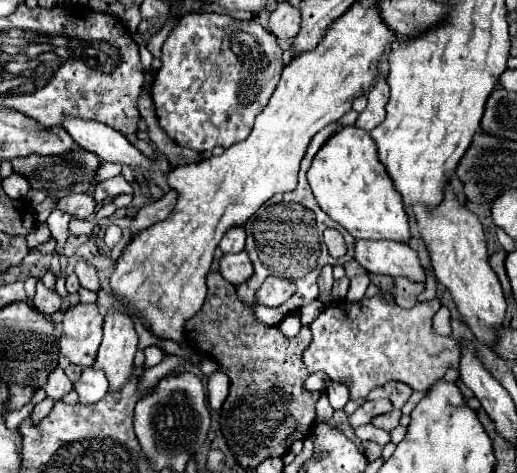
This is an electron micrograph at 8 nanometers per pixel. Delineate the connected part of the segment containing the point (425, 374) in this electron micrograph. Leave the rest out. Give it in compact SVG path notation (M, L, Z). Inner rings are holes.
M378 295L372 299L362 299L358 303L336 301L330 307L324 307L322 313L312 321L312 343L304 351L304 363L310 373L324 371L330 375L332 381L344 379L350 383L350 399L366 397L372 389L388 383L388 381L402 381L410 385L414 391L426 391L434 381L444 377L448 367L458 369L460 349L452 337L440 337L432 331L432 317L440 309L440 301L418 301L410 309L390 307Z

